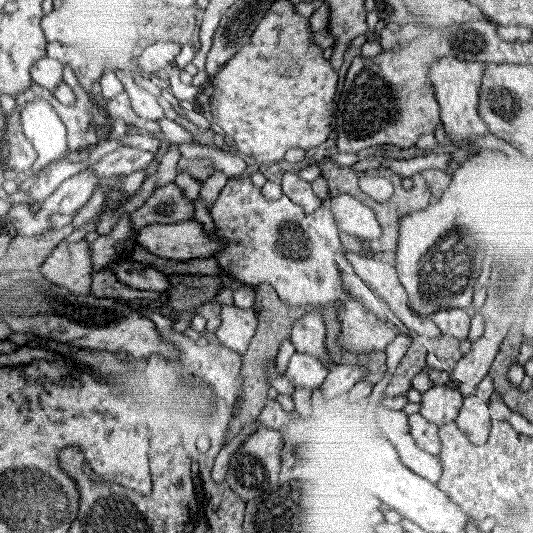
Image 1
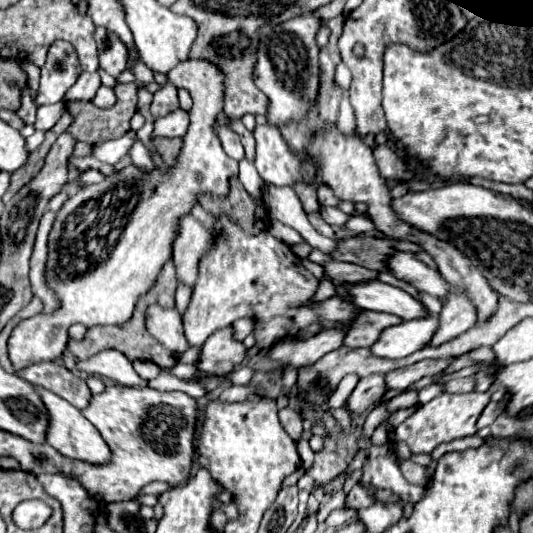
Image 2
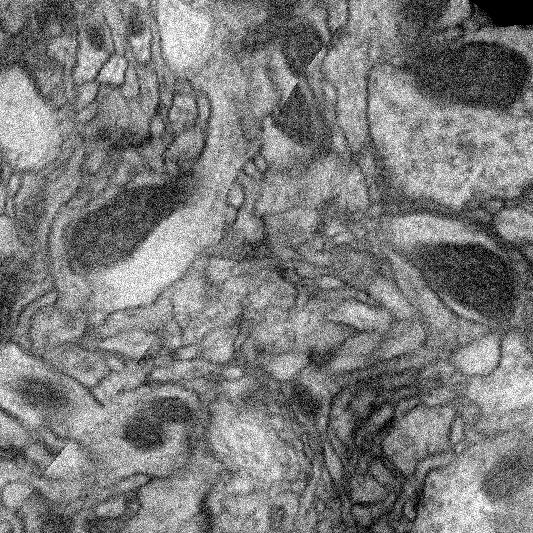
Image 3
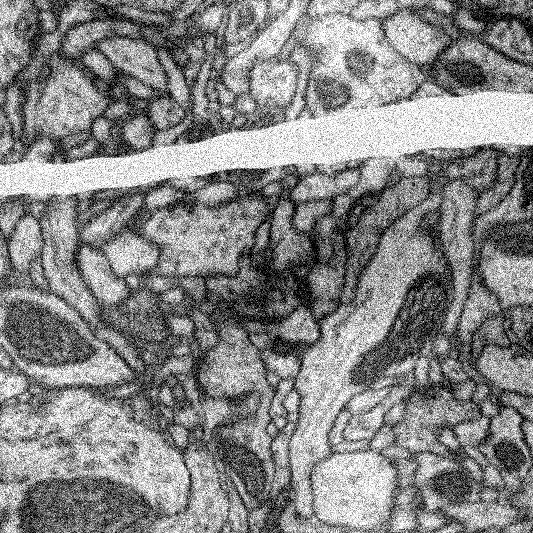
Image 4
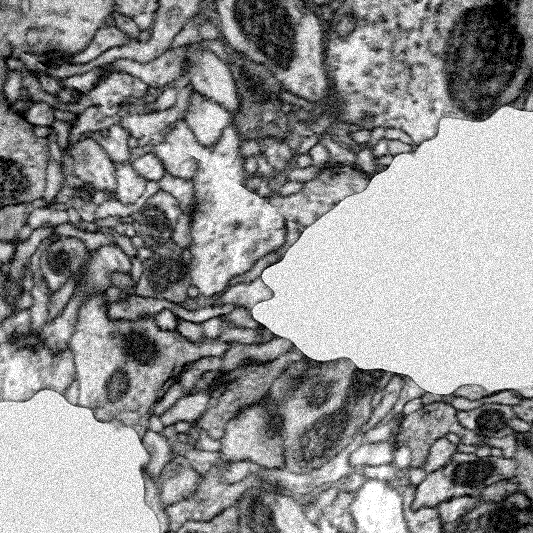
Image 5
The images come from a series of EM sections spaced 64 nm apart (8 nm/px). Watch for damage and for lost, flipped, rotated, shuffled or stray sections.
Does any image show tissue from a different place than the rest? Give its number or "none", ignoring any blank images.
none

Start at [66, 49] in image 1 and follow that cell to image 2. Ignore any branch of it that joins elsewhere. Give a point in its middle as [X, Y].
[384, 472]

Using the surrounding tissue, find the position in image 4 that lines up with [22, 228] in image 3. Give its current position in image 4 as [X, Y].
[494, 292]

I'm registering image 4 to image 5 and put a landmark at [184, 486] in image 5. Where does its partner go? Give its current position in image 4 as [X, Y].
[476, 169]

